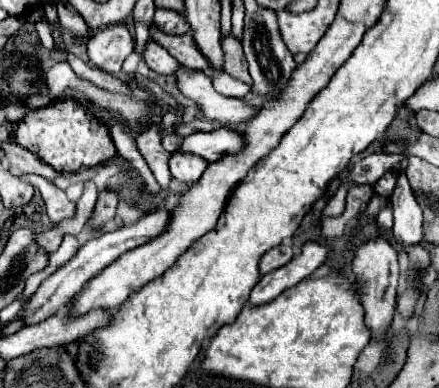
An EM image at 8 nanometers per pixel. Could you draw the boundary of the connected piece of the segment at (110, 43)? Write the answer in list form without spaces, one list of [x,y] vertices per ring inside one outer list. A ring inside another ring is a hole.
[[[123,23],[99,29],[89,39],[89,45],[87,45],[91,63],[95,63],[95,67],[111,75],[121,73],[121,65],[131,51],[133,51],[133,37]]]

